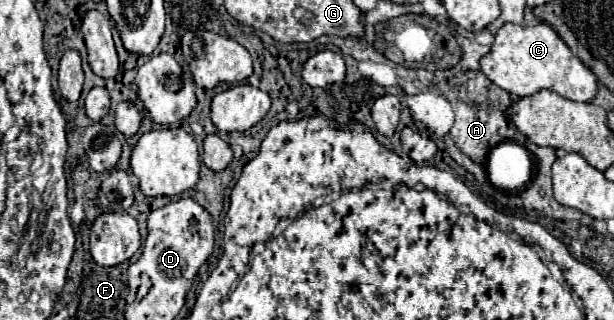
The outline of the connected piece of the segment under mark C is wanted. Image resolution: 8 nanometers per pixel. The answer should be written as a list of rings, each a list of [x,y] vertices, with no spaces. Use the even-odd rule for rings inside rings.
[[[504,24],[496,34],[492,50],[480,60],[480,68],[496,86],[516,98],[532,96],[542,88],[548,88],[574,102],[592,102],[598,92],[598,80],[594,72],[570,52],[570,48],[548,24]]]

